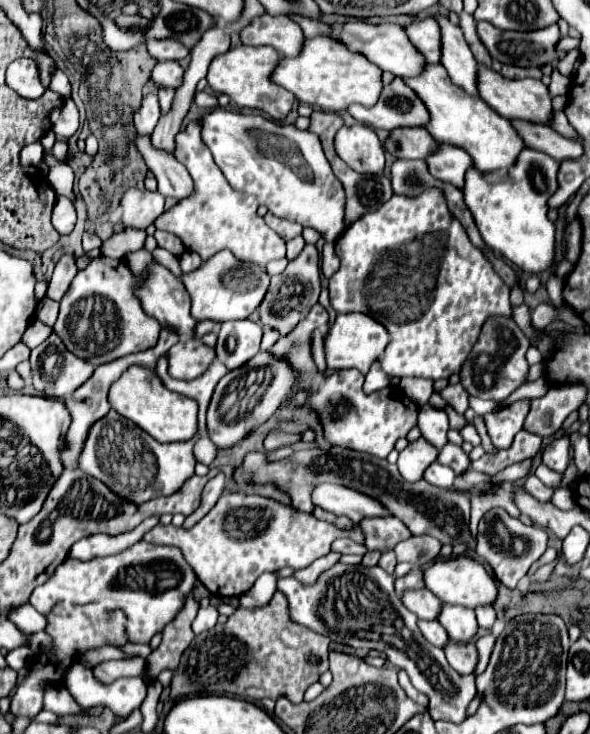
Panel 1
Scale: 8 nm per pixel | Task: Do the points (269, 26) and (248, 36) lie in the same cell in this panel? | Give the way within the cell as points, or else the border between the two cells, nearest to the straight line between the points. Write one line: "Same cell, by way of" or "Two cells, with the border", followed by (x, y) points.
Same cell, by way of (251, 36)

